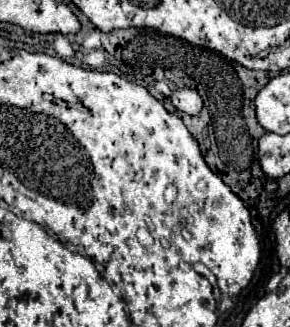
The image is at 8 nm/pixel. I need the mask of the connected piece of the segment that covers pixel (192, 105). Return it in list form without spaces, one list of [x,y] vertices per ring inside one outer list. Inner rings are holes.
[[[180,89],[172,93],[172,105],[188,115],[198,115],[202,109],[202,97],[196,89]]]

